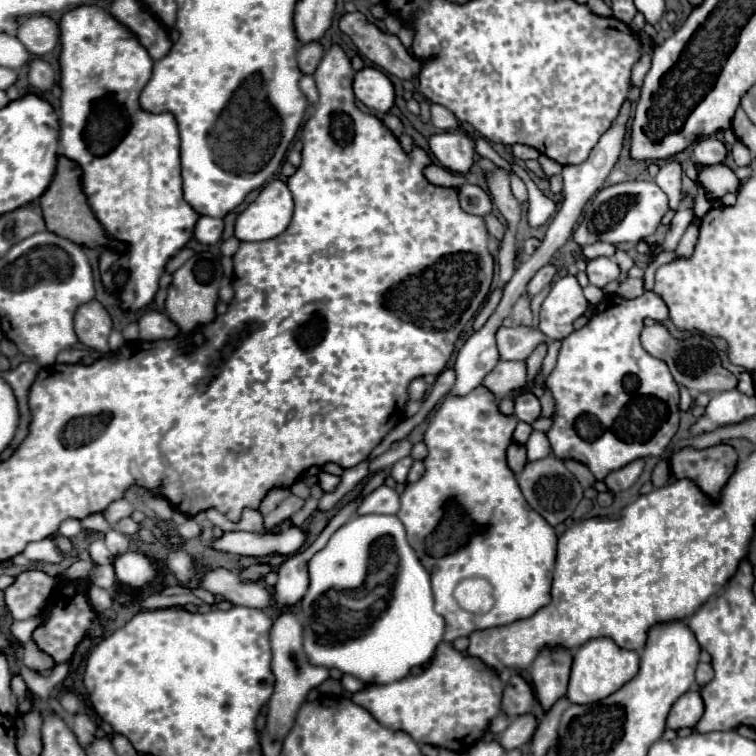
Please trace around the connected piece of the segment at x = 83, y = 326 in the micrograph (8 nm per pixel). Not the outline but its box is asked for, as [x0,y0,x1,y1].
[75,299,113,353]

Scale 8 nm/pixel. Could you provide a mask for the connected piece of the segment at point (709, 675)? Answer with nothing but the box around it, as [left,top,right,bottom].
[697,663,713,685]

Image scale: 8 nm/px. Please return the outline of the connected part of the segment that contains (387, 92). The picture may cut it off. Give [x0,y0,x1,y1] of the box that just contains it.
[353,67,395,113]

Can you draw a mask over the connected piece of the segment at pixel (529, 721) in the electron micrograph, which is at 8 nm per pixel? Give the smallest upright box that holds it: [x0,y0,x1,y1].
[499,713,537,751]

